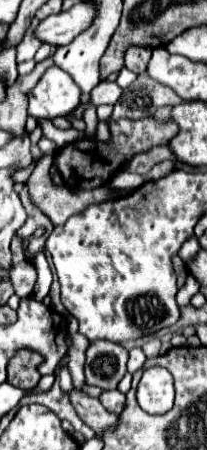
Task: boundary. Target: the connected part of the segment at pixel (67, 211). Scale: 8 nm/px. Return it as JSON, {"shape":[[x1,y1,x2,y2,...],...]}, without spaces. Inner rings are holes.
{"shape":[[44,155,28,179,30,201,54,223,64,225,64,221,92,203,102,203,110,199,110,187,102,185,90,191,72,191,66,185,54,185,50,179,52,157]]}

